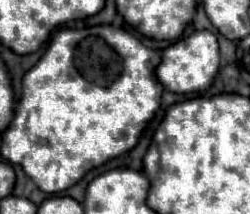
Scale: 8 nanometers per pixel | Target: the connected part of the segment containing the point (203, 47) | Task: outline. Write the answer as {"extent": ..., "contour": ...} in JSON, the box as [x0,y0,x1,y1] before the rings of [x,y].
{"extent":[155,30,219,94],"contour":[[[197,30],[187,38],[179,38],[171,46],[163,50],[163,60],[157,66],[155,74],[159,82],[175,94],[193,94],[203,92],[211,86],[215,74],[219,70],[219,42],[213,32]]]}

